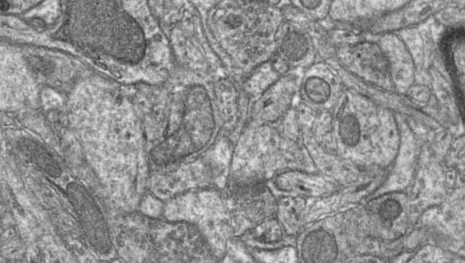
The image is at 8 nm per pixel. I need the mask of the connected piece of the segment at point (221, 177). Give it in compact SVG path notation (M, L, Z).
M221 128L214 144L201 155L211 170L212 187L221 190L229 185L233 150L234 143L229 139L229 132Z

